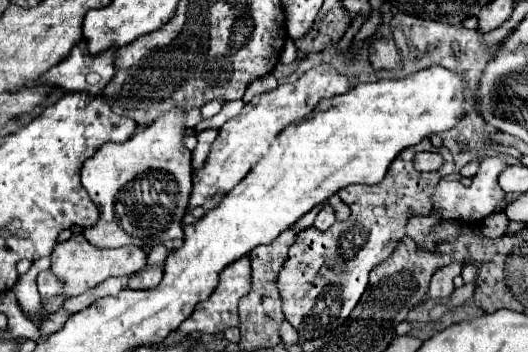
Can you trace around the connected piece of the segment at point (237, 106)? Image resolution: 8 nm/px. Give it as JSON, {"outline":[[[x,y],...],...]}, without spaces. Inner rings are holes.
{"outline":[[[242,99],[227,102],[218,114],[211,119],[202,120],[194,127],[196,134],[208,128],[220,129],[225,122],[238,115],[243,107],[245,103]]]}

